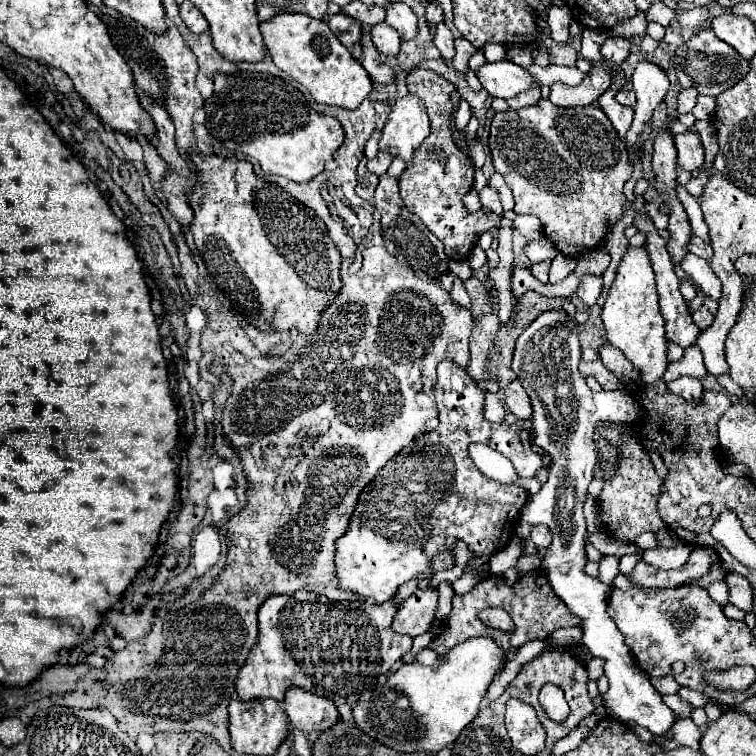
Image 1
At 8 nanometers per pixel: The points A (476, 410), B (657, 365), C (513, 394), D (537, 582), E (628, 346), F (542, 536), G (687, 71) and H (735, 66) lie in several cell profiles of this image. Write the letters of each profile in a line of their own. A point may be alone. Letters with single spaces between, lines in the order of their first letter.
A
B E
C
D
F
G H

